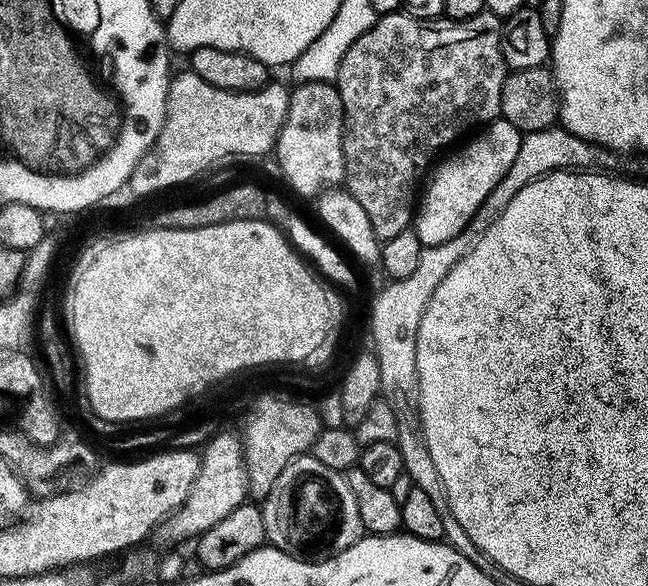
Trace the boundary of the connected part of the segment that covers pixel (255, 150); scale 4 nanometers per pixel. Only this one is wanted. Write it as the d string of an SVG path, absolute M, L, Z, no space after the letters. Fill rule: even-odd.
M184 70L171 77L168 82L168 97L166 98L166 114L164 125L158 138L138 162L128 179L127 187L131 195L148 196L151 192L160 192L163 188L172 188L175 184L184 184L192 180L203 168L224 160L227 156L264 156L276 147L282 126L286 122L286 114L292 97L289 85L269 82L257 92L227 92L210 86L210 82L202 82L198 74Z

